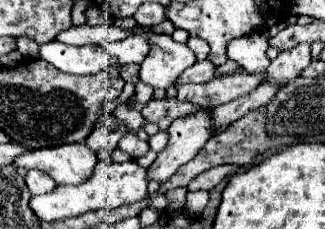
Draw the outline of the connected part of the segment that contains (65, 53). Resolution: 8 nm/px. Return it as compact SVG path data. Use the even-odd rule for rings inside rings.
M56 40L40 46L40 58L58 70L74 75L93 75L110 66L110 58L102 46L71 46Z

